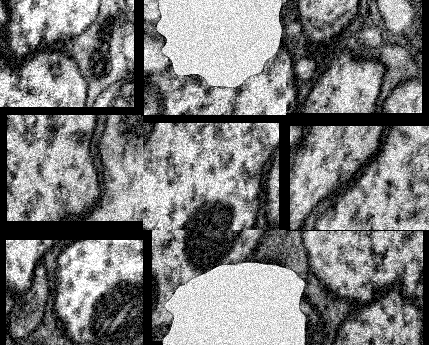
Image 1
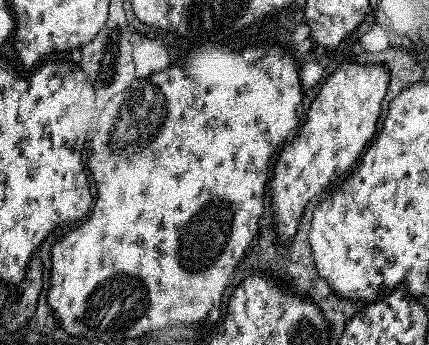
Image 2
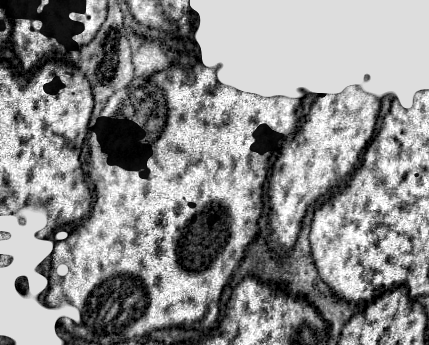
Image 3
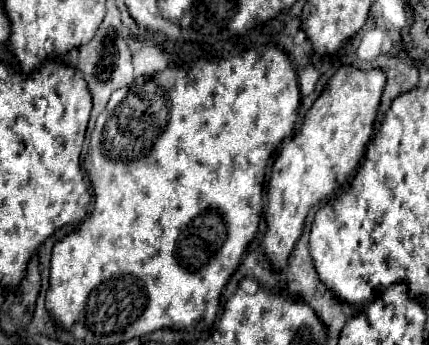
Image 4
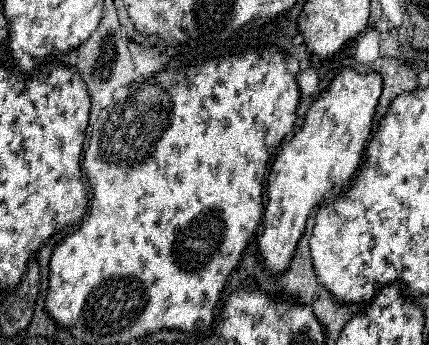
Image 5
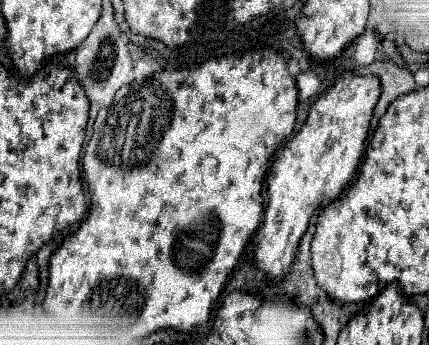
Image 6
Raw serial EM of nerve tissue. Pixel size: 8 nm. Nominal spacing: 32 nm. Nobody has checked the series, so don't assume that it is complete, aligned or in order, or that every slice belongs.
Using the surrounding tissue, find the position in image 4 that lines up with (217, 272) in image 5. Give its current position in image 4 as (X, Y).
(217, 272)

